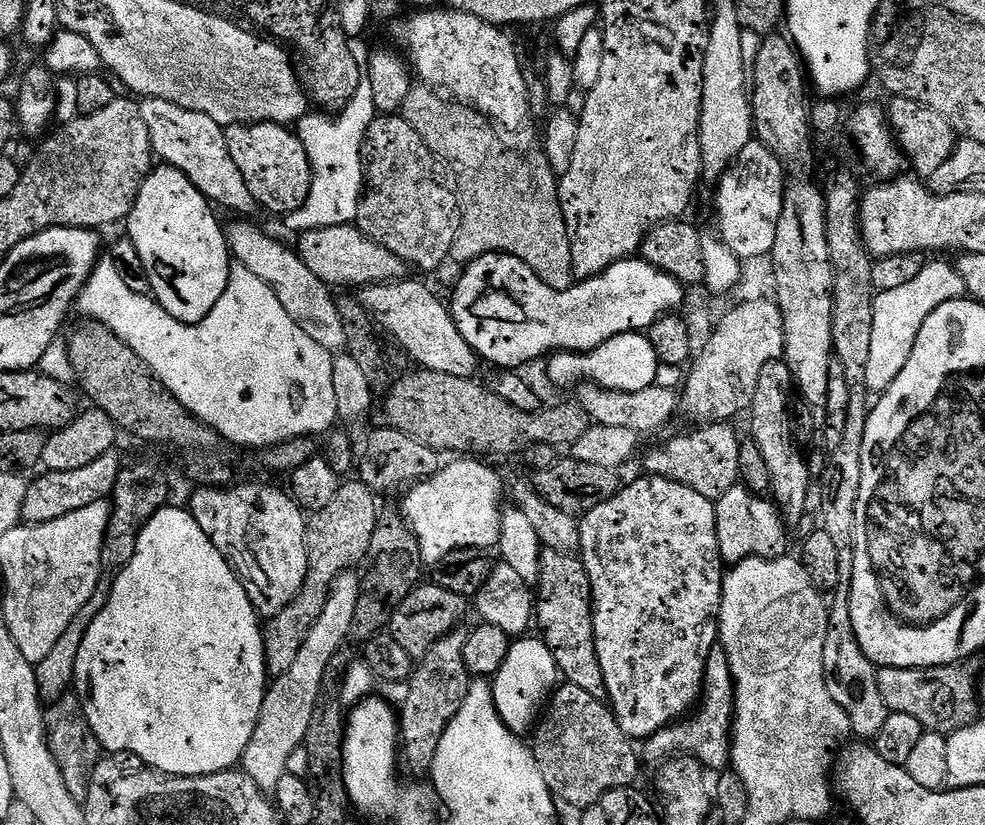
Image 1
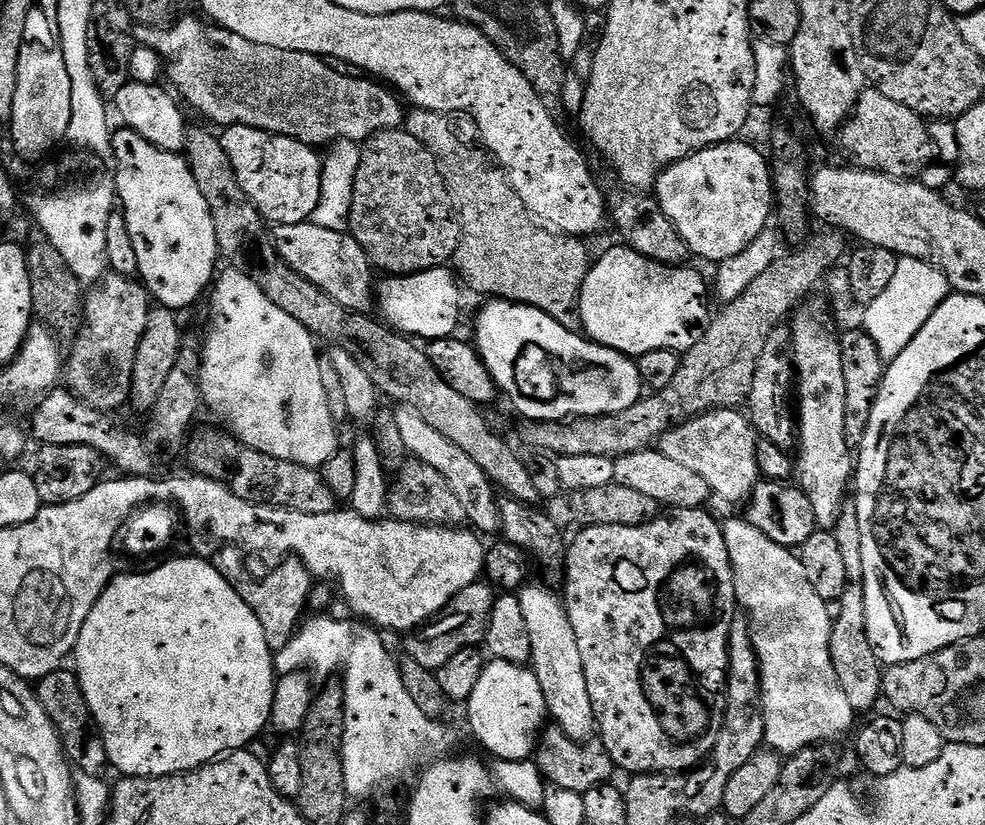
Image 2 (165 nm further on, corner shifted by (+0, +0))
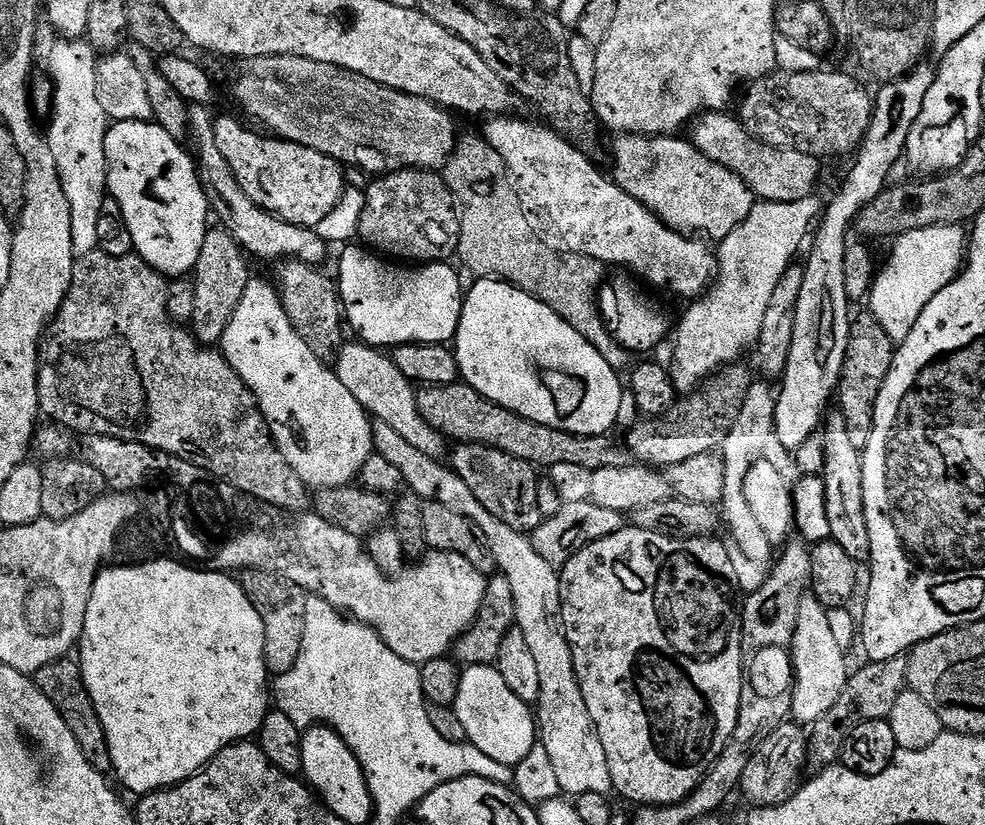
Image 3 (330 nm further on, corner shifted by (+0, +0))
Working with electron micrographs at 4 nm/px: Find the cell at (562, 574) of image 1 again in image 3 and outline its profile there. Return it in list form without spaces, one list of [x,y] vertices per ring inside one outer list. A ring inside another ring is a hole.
[[[457,443],[452,452],[450,467],[474,490],[474,498],[494,514],[494,518],[502,518],[506,526],[514,526],[514,530],[525,534],[532,533],[545,519],[542,510],[538,510],[538,486],[541,477],[533,465],[522,462],[522,458],[514,458],[502,450],[494,450],[481,444]]]

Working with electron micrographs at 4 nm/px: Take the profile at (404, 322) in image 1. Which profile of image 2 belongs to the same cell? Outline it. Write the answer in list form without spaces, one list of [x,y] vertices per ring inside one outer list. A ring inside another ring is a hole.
[[[311,222],[303,224],[278,224],[271,229],[270,239],[275,244],[278,254],[284,260],[284,263],[290,266],[306,282],[314,282],[322,294],[330,294],[338,306],[346,306],[355,312],[367,313],[368,307],[374,304],[374,284],[372,288],[373,265],[370,263],[368,256],[362,250],[362,246],[347,231],[339,232],[338,230],[326,230],[326,226],[318,226]]]

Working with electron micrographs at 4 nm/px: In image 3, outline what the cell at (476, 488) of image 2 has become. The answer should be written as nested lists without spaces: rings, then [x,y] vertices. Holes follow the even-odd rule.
[[[355,342],[356,344],[345,343],[336,354],[334,371],[336,380],[358,398],[358,402],[376,420],[386,422],[386,426],[392,427],[397,434],[402,434],[410,446],[422,450],[422,454],[435,458],[443,457],[445,436],[434,426],[430,426],[422,418],[416,402],[417,389],[412,381],[398,370],[396,363],[392,361],[391,355],[385,354],[381,349],[373,348],[371,344]]]

